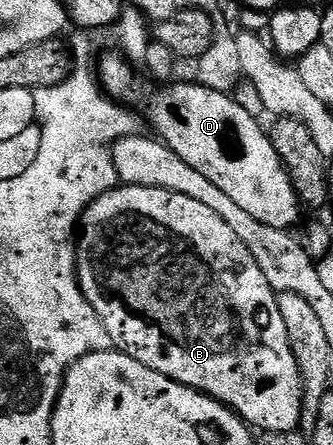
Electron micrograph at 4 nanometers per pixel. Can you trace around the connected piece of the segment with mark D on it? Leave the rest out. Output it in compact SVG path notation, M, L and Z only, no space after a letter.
M201 83L178 84L163 84L159 88L162 90L151 99L150 106L146 109L146 117L154 128L153 136L165 141L173 153L180 155L180 159L188 163L188 167L200 171L200 175L205 175L215 187L226 192L243 211L252 215L252 219L260 219L260 223L268 223L268 227L293 230L293 225L298 221L300 202L280 155L276 155L276 147L272 147L267 130L258 126L259 118L244 111L244 107L240 107L240 103L230 93L209 89Z

